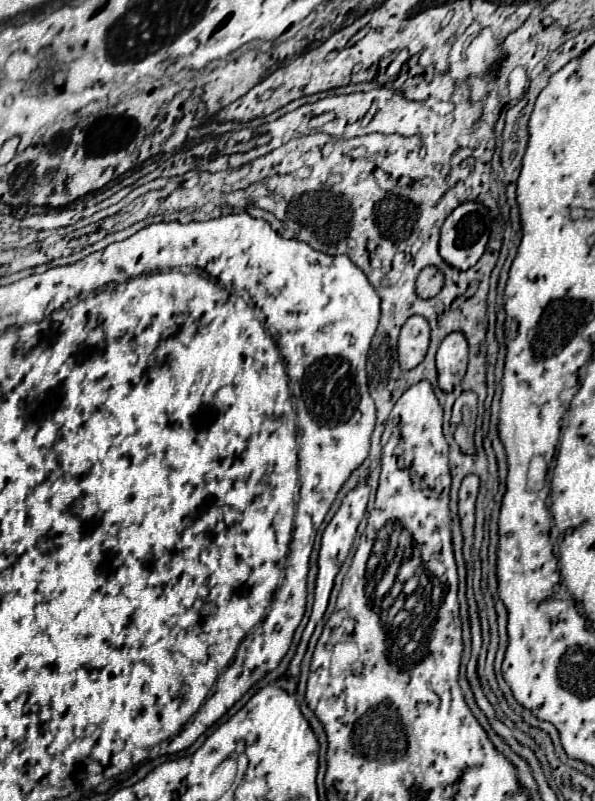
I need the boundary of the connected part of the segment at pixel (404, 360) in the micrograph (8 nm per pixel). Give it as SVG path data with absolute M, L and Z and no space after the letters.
M415 314L411 316L399 334L399 364L403 370L415 368L429 348L429 322Z

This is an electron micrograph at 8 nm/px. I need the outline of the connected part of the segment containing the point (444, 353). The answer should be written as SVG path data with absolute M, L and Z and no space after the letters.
M451 332L437 350L437 372L439 386L445 392L451 392L455 384L465 376L467 370L469 344L461 332Z

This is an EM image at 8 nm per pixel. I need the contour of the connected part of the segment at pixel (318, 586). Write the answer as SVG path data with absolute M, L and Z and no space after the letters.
M361 482L357 484L353 490L349 490L337 510L337 514L331 518L331 522L327 524L325 532L323 532L323 538L321 538L321 548L319 548L319 558L317 558L317 566L319 566L319 574L317 574L317 582L315 582L315 602L313 602L313 610L311 610L311 618L307 622L307 628L303 630L303 636L301 640L309 640L311 634L313 634L313 628L315 624L323 618L325 610L327 610L327 602L329 602L329 594L331 594L331 588L333 588L333 580L335 580L335 574L339 572L343 560L347 558L351 546L353 546L353 540L355 540L355 532L357 532L357 526L361 522L361 518L365 516L365 506L367 506L367 498L369 498L369 484Z

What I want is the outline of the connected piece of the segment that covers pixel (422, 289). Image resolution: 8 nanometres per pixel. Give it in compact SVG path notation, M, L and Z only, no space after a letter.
M427 266L417 276L417 294L423 300L433 298L433 296L437 296L441 292L443 284L445 284L445 276L435 266Z

